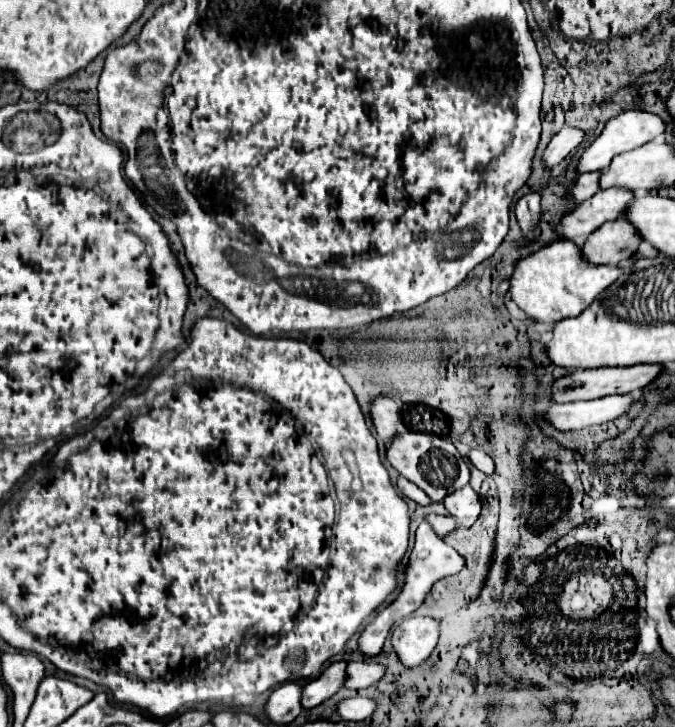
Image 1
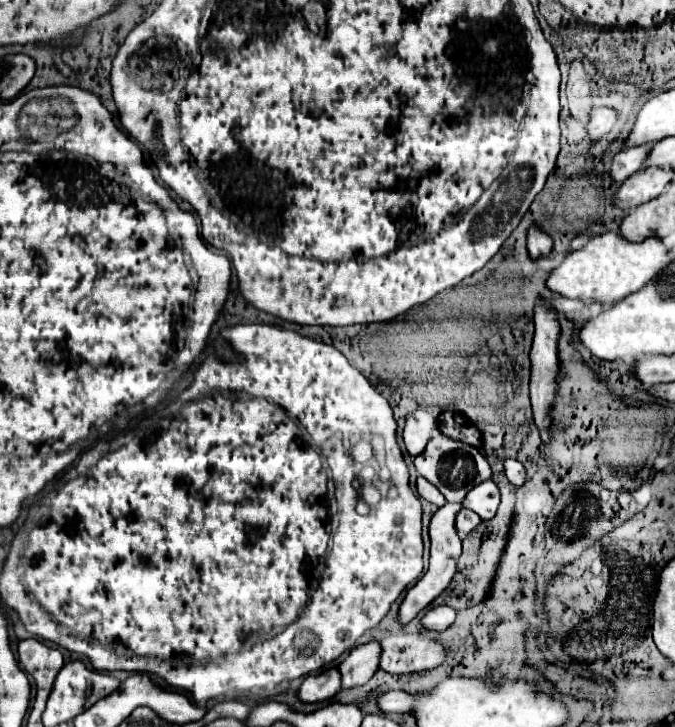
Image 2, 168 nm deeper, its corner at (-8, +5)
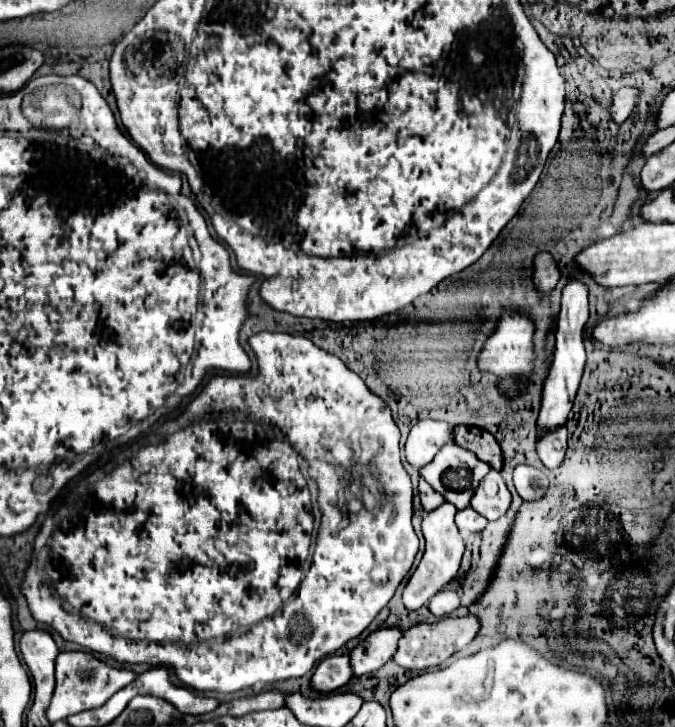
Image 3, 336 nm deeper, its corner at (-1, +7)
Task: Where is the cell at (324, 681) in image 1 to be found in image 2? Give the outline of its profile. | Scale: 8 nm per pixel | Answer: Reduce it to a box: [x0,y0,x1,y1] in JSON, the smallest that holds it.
[337,641,381,689]

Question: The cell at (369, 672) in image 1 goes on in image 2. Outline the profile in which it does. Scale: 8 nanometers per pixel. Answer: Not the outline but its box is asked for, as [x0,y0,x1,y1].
[379,633,445,675]

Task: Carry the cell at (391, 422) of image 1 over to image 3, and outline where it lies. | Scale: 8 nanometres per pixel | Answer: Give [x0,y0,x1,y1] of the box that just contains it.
[406,421,454,469]

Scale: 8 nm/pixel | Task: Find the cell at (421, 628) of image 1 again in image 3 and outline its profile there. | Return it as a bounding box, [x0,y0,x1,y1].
[428,591,460,617]

